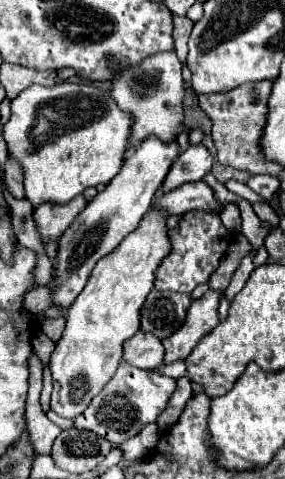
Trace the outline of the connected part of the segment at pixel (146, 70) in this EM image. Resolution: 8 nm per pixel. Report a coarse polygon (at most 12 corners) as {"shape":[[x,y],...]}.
{"shape":[[175,52],[113,78],[135,118],[129,150],[181,132],[183,78]]}

